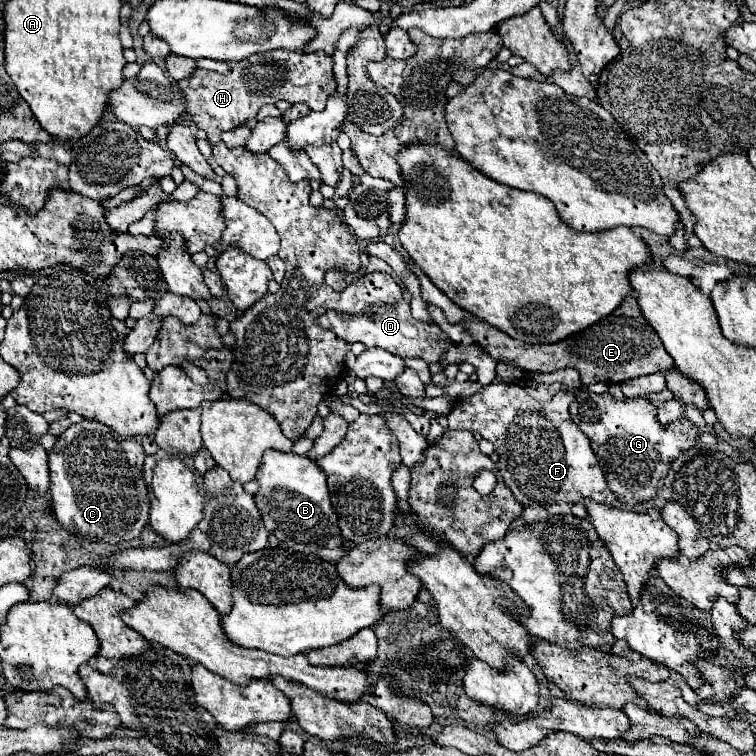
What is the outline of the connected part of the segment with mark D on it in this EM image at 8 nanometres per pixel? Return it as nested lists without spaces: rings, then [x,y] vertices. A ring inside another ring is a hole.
[[[402,288],[402,300],[396,302],[394,306],[378,306],[362,314],[340,314],[340,312],[324,312],[322,316],[316,318],[316,322],[332,330],[338,338],[346,342],[362,342],[366,348],[384,348],[392,354],[398,354],[402,358],[422,358],[428,364],[440,362],[440,352],[444,354],[450,346],[452,340],[446,336],[446,332],[440,330],[438,324],[434,322],[420,322],[414,320],[410,314],[410,292]],[[442,332],[442,340],[440,340]],[[442,346],[442,350],[440,350]]]

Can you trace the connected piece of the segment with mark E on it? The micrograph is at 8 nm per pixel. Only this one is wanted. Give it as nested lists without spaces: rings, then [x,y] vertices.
[[[630,294],[622,306],[600,320],[598,324],[562,340],[556,344],[526,344],[518,342],[498,328],[472,318],[468,322],[462,322],[466,330],[472,334],[474,342],[482,346],[494,360],[506,358],[506,360],[516,360],[520,368],[528,372],[554,372],[560,368],[576,368],[582,376],[582,384],[596,384],[596,382],[606,382],[606,384],[620,384],[638,376],[654,374],[654,372],[668,372],[674,368],[672,356],[664,350],[662,340],[654,332],[654,328],[648,324],[648,320],[642,316],[638,300],[634,294]]]

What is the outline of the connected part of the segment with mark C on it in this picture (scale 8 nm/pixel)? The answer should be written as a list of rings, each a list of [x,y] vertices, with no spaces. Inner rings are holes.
[[[82,420],[80,424],[72,424],[62,436],[54,450],[50,452],[50,494],[52,494],[52,512],[56,520],[72,534],[88,542],[106,542],[120,544],[126,540],[134,540],[140,536],[144,526],[148,524],[148,488],[142,478],[144,464],[144,448],[132,438],[124,440],[112,432],[112,428],[98,424],[96,420]]]

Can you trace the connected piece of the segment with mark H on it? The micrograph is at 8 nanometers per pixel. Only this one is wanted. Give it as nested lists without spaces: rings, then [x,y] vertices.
[[[270,50],[252,54],[240,62],[228,62],[226,74],[216,74],[210,70],[194,70],[192,76],[178,80],[178,86],[190,102],[190,112],[198,128],[206,130],[208,142],[220,142],[220,132],[236,128],[252,120],[258,110],[266,104],[276,104],[278,100],[288,100],[292,104],[302,102],[310,110],[324,110],[328,96],[336,90],[336,80],[332,74],[332,56],[324,52],[290,52],[290,50]]]

